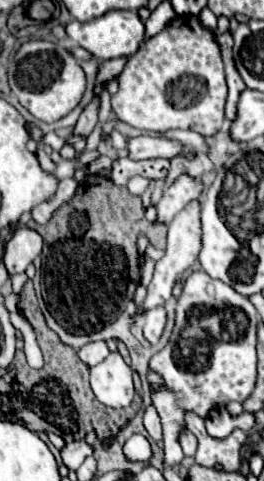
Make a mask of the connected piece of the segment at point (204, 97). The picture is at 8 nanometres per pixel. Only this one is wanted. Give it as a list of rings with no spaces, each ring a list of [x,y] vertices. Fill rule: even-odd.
[[[179,16],[127,60],[119,74],[119,90],[111,98],[111,106],[119,120],[133,128],[149,132],[181,128],[209,138],[225,124],[225,98],[225,72],[213,32],[203,28],[197,16]]]

